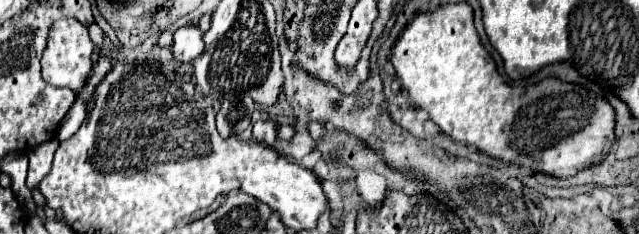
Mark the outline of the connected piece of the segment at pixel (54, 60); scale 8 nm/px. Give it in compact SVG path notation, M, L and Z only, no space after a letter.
M62 18L54 22L50 26L48 42L42 54L42 78L52 86L68 86L78 92L86 84L86 74L92 72L92 50L94 44L86 28L76 18Z

